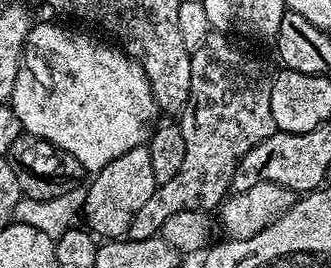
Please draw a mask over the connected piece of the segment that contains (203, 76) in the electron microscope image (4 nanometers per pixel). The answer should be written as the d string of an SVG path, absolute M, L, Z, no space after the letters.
M211 30L204 37L202 44L192 52L190 57L190 92L186 106L180 112L180 126L184 133L184 165L180 165L180 173L172 177L172 181L161 184L153 197L143 205L132 217L129 238L136 241L153 239L161 232L164 221L172 217L172 213L185 211L204 211L207 213L221 208L224 200L231 194L230 182L238 162L260 141L272 137L275 133L272 121L272 71L269 71L260 60L246 51L241 51L229 34Z

